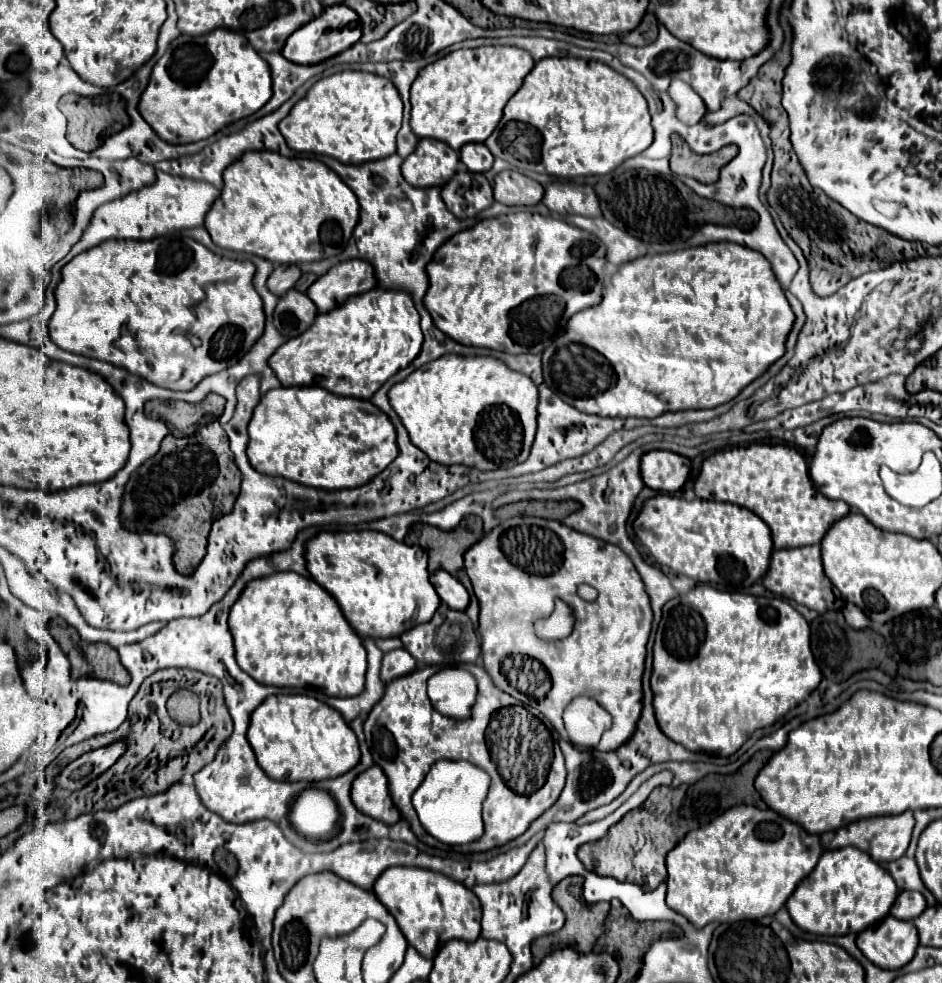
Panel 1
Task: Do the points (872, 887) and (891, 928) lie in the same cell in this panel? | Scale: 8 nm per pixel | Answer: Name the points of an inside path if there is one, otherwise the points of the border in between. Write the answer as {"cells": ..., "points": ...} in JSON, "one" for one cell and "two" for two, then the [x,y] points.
{"cells":"two","points":[[857,934],[864,929],[869,929],[872,925],[882,921],[884,917],[890,914]]}

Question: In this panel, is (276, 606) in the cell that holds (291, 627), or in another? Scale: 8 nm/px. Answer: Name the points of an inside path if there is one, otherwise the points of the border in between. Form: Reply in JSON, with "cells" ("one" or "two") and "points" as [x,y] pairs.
{"cells":"one","points":[[290,627]]}

